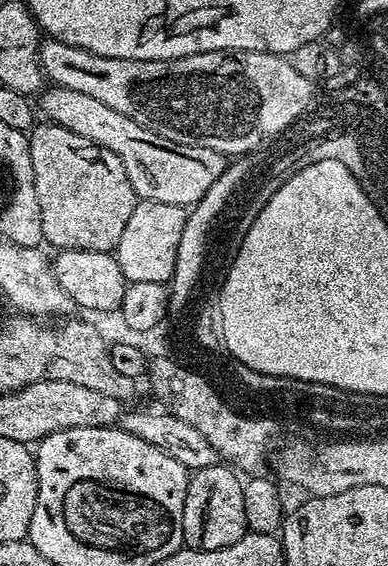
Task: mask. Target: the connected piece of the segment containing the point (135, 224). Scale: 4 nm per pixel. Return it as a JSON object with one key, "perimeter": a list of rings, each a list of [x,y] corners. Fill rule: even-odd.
{"perimeter":[[[137,201],[134,212],[130,212],[130,221],[122,231],[122,240],[118,240],[114,251],[116,263],[122,268],[128,282],[154,280],[165,284],[171,283],[188,213],[185,207],[178,204]]]}

